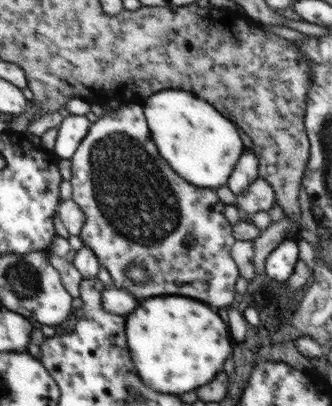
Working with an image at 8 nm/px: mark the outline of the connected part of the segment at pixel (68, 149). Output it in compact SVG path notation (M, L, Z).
M70 114L65 117L58 128L58 134L53 148L53 153L60 160L69 160L74 155L84 136L88 134L92 122L87 115Z

